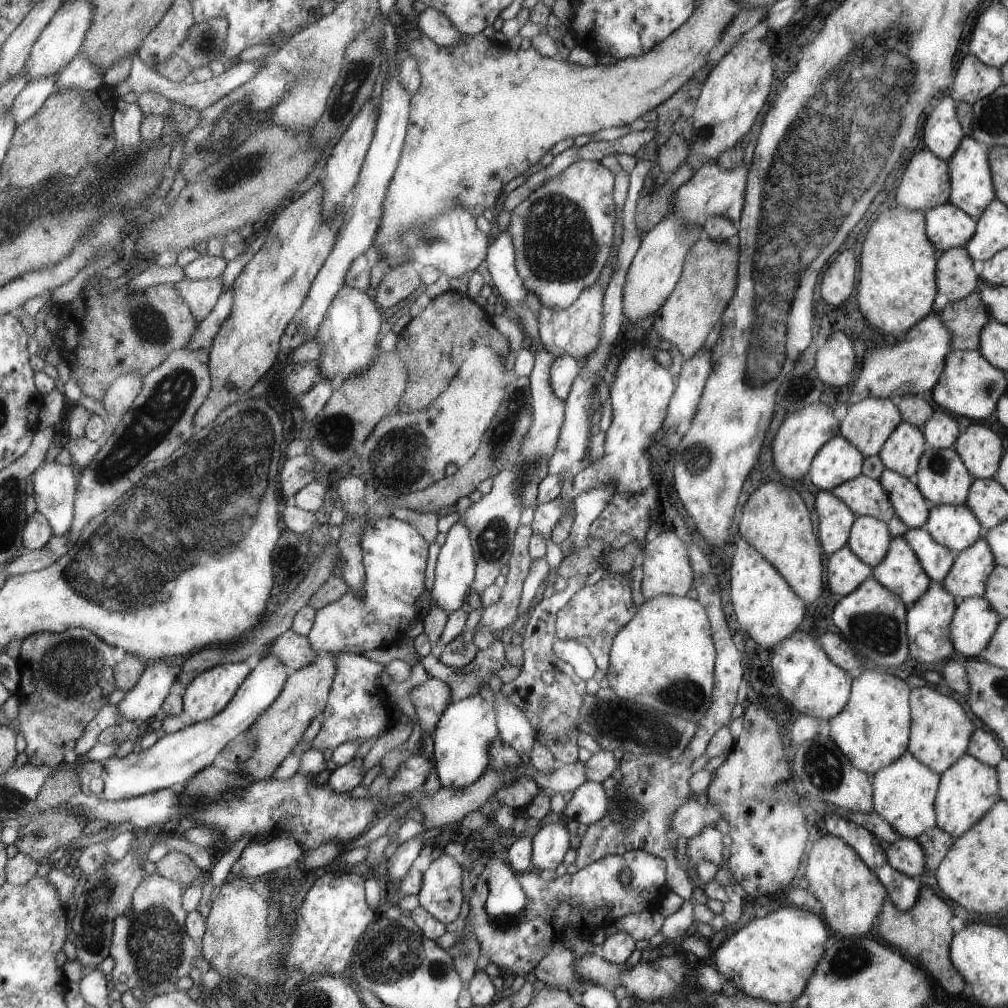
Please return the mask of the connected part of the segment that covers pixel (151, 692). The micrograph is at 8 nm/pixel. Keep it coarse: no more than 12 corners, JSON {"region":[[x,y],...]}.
{"region":[[149,663],[118,705],[133,724],[159,716],[176,675]]}

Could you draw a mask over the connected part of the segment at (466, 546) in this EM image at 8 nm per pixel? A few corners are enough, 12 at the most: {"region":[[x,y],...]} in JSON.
{"region":[[459,519],[439,547],[430,607],[448,615],[474,577],[470,534]]}

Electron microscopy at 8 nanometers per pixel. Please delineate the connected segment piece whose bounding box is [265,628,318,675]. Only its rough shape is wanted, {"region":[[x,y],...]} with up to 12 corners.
{"region":[[290,628],[266,654],[276,655],[288,674],[310,665],[318,655],[306,636]]}

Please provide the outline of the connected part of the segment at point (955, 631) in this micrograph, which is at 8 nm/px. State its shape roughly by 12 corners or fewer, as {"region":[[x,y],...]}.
{"region":[[985,597],[952,614],[955,652],[975,658],[1000,619]]}

